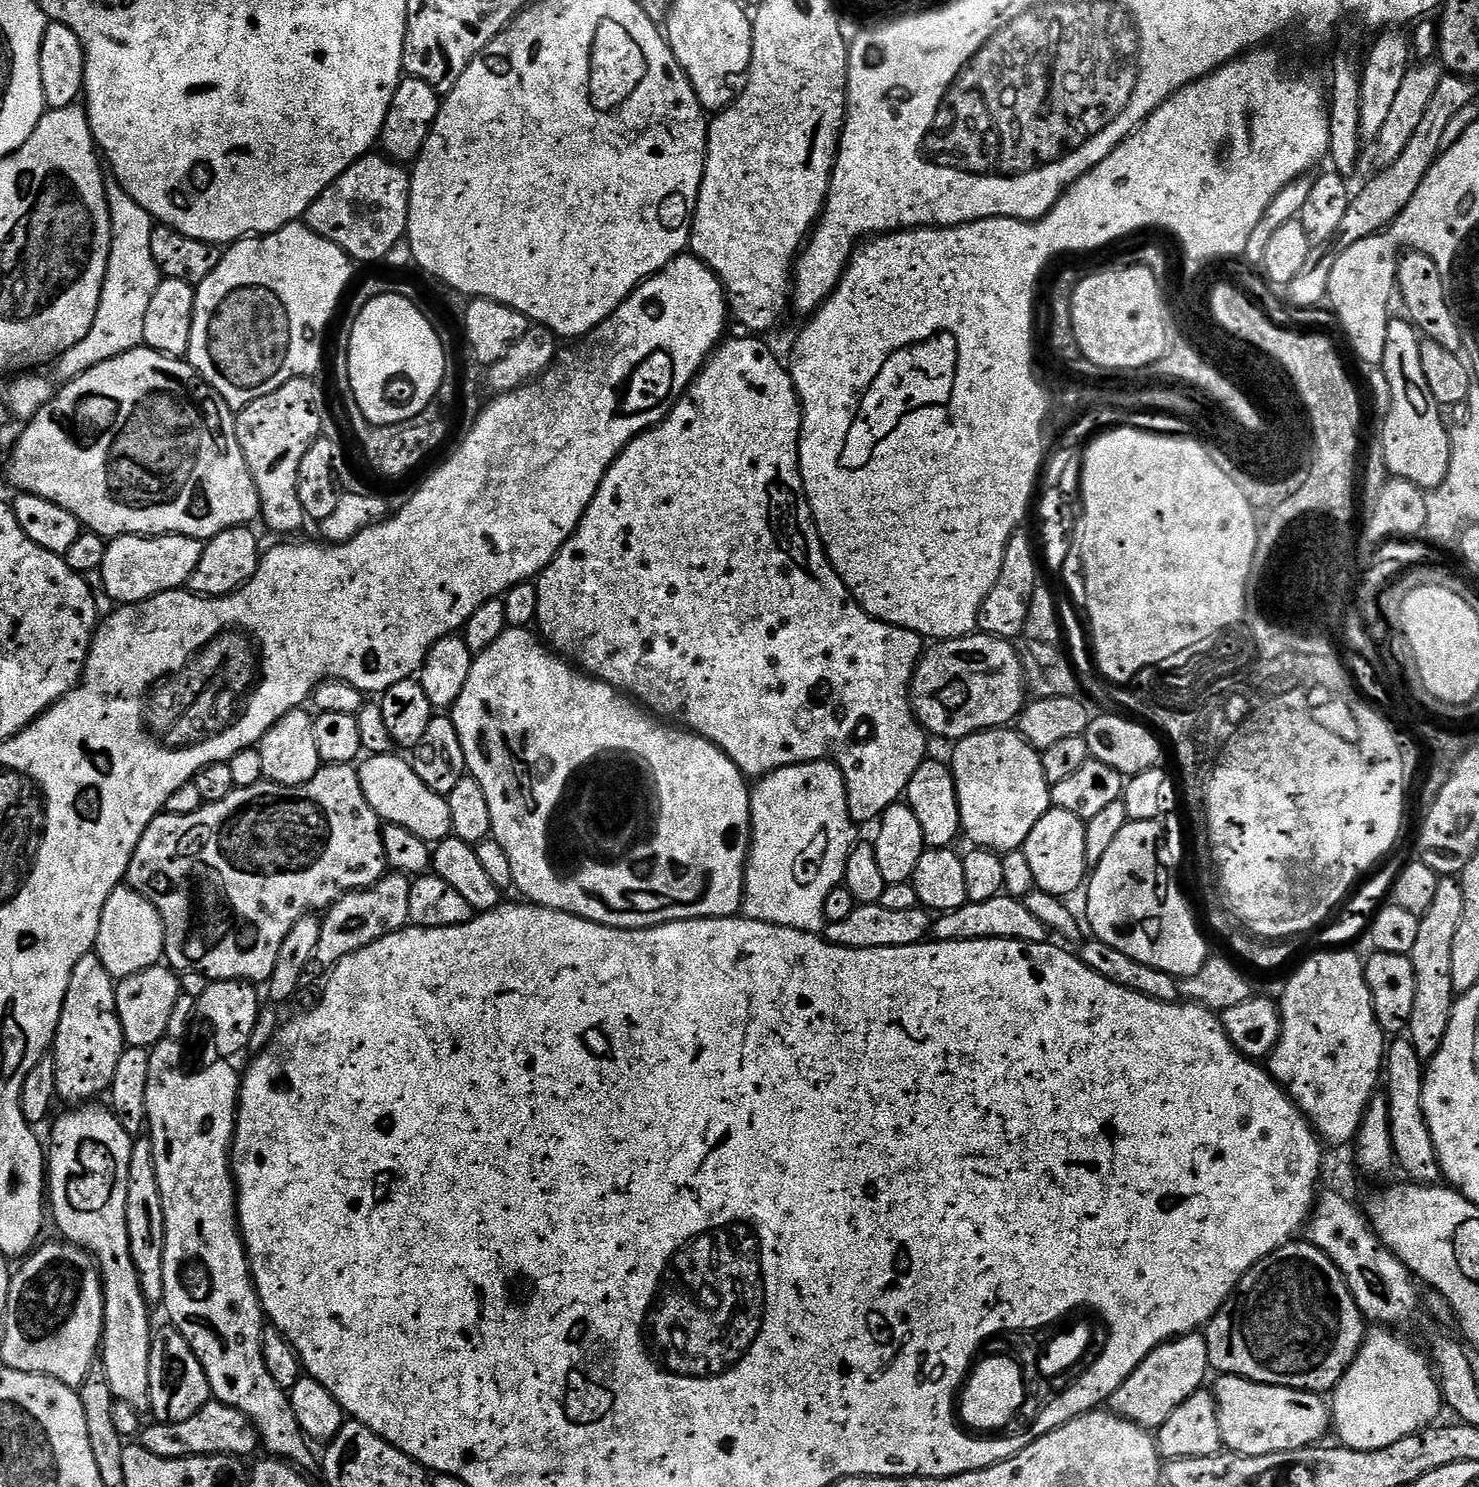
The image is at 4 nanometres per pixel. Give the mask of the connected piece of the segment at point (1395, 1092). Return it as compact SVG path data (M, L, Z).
M1396 1038L1387 1045L1382 1069L1383 1079L1388 1080L1388 1105L1390 1106L1390 1138L1392 1154L1398 1168L1405 1172L1409 1181L1417 1184L1435 1184L1441 1179L1440 1164L1436 1160L1434 1142L1430 1138L1428 1123L1422 1110L1422 1090L1424 1089L1425 1061L1418 1058L1412 1041Z

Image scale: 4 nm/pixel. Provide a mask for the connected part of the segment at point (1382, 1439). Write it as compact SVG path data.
M1387 1327L1375 1330L1364 1337L1360 1352L1330 1396L1334 1436L1336 1432L1343 1447L1359 1452L1394 1446L1394 1442L1435 1425L1440 1408L1442 1412L1440 1381L1429 1357Z

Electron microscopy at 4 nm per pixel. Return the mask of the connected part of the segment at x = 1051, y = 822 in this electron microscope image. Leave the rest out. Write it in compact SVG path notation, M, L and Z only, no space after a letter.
M1049 808L1044 817L1030 830L1023 852L1030 861L1037 889L1061 898L1085 887L1090 867L1087 862L1085 821L1079 820L1070 810Z

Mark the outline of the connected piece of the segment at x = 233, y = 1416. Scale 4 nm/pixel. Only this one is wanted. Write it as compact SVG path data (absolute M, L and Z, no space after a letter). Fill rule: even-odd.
M209 1402L202 1406L192 1418L187 1418L184 1422L166 1422L159 1424L150 1423L139 1433L139 1443L144 1445L150 1454L158 1454L158 1458L186 1458L187 1456L234 1456L243 1458L251 1454L255 1448L261 1447L260 1435L242 1414L242 1410L234 1410L225 1404Z

